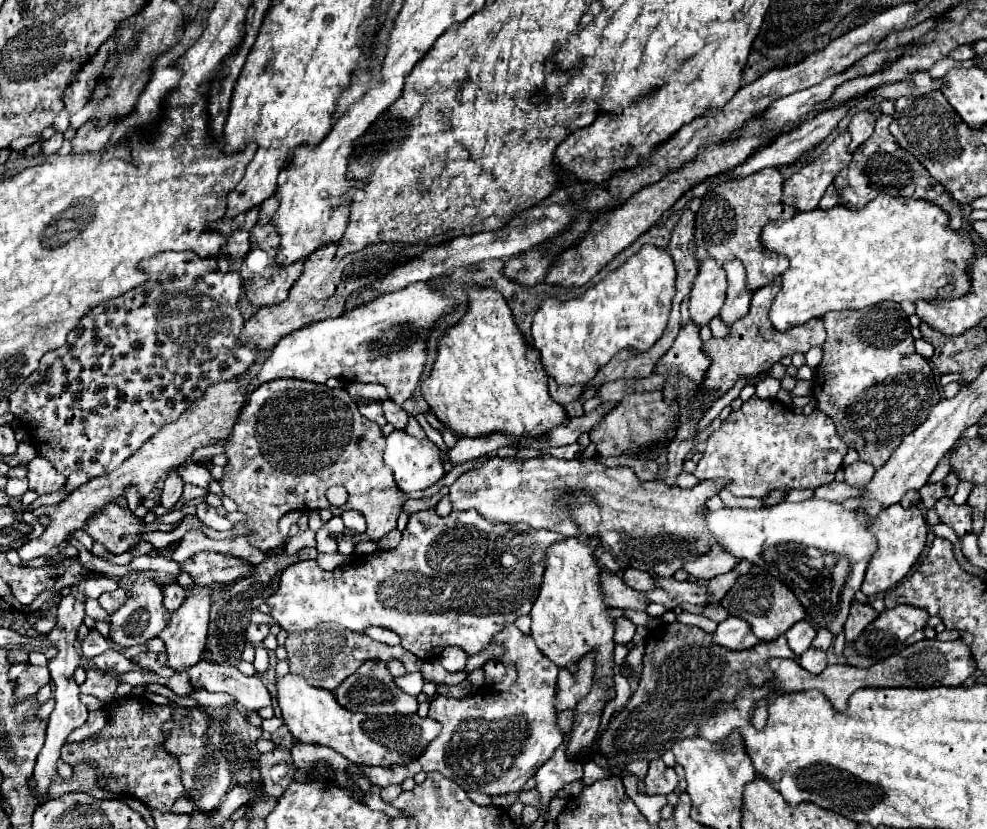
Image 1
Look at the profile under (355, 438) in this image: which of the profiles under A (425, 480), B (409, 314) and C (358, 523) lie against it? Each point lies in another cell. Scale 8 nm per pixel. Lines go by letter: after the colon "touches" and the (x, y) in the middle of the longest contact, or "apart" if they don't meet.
A: touches (391, 470)
B: touches (289, 379)
C: touches (361, 515)

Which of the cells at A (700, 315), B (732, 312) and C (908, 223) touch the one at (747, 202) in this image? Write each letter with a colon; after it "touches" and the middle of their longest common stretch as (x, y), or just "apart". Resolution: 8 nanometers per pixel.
A: touches (716, 259)
B: touches (745, 271)
C: touches (776, 252)

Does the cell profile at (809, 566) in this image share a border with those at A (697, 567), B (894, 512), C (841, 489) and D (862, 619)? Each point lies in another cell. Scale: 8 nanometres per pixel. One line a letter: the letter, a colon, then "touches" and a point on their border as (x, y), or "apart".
A: touches (726, 552)
B: touches (872, 553)
C: touches (827, 500)
D: touches (847, 616)

